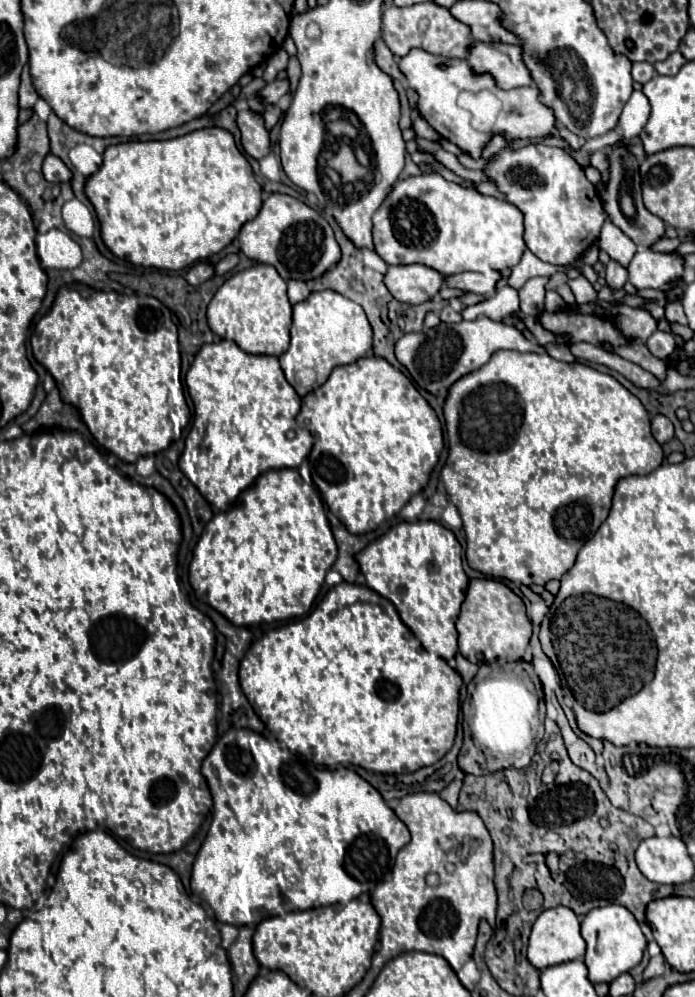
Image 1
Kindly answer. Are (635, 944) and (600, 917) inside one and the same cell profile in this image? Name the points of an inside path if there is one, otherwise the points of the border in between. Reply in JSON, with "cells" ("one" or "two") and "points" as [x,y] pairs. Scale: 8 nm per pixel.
{"cells":"one","points":[[615,931]]}

